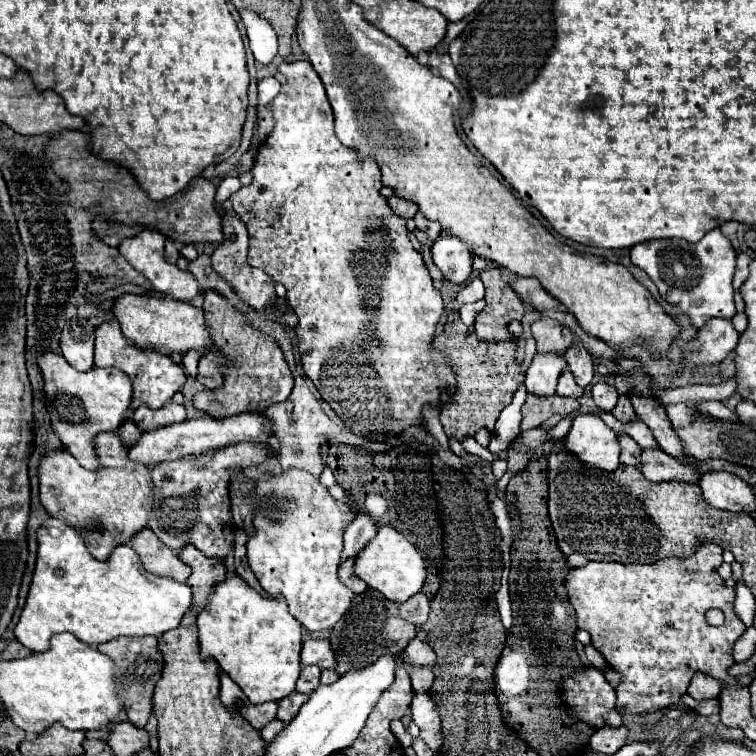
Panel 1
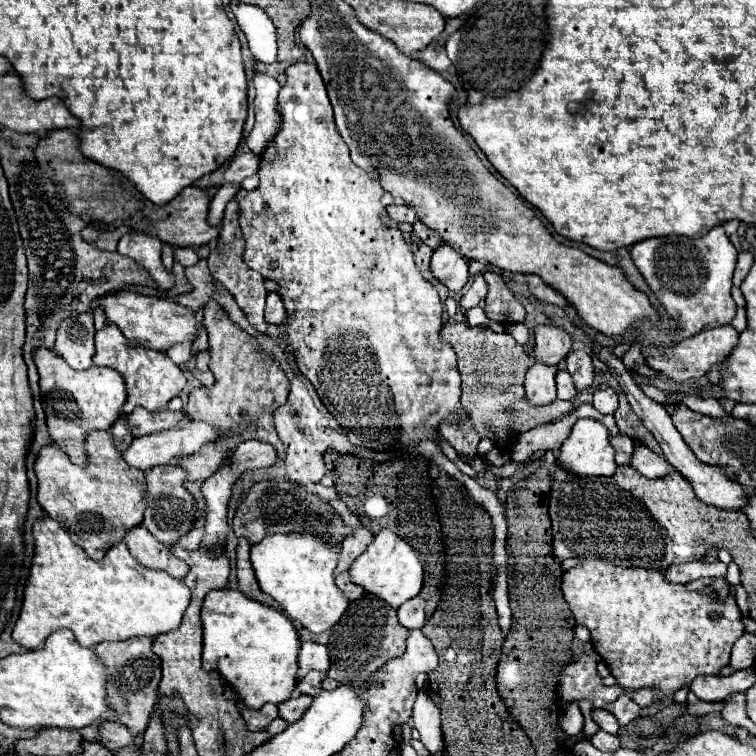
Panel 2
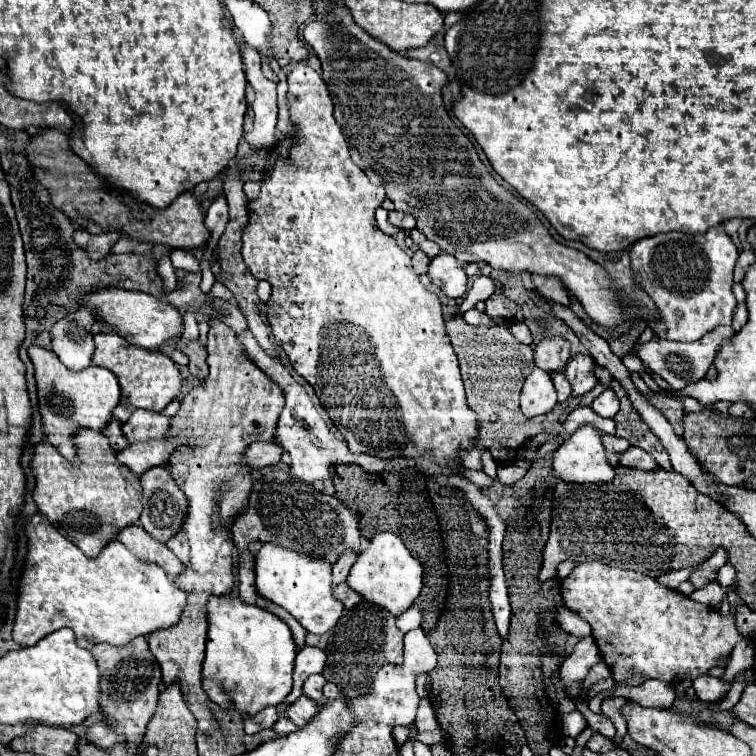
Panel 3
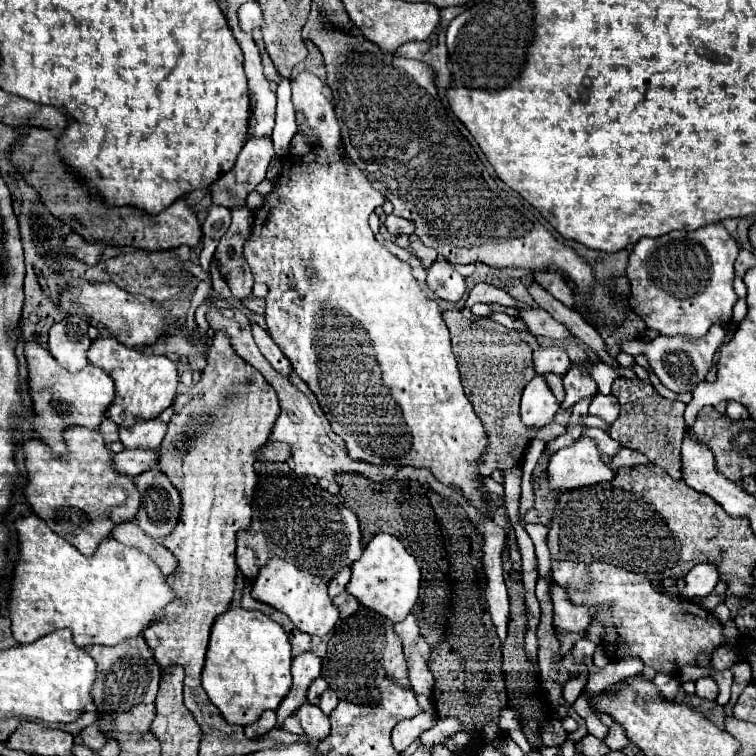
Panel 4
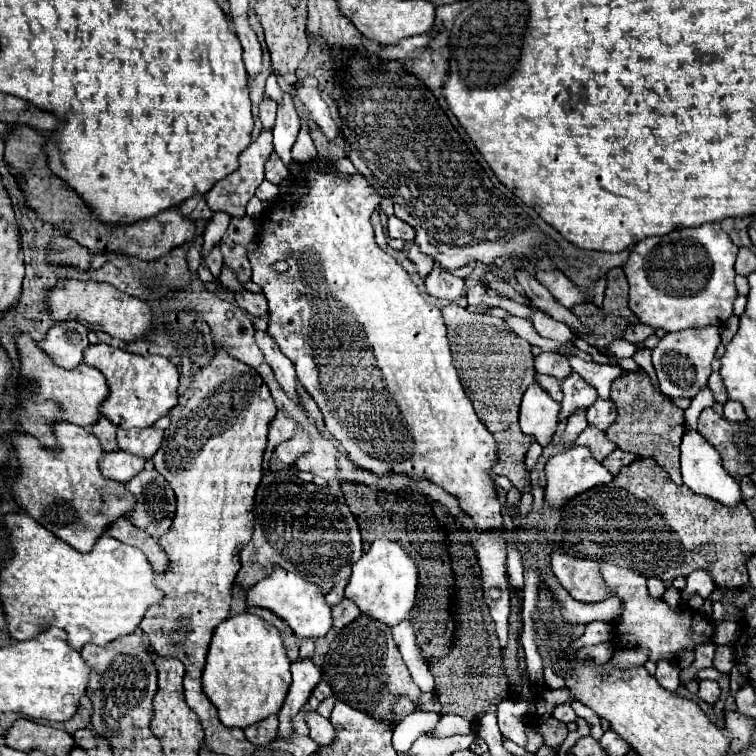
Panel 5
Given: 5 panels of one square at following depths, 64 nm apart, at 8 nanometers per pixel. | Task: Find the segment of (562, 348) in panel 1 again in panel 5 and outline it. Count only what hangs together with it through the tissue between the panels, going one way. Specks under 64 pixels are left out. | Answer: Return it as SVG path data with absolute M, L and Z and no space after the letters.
M542 352L540 356L536 356L536 372L564 380L572 374L572 368L570 368L566 356L562 356L558 352Z

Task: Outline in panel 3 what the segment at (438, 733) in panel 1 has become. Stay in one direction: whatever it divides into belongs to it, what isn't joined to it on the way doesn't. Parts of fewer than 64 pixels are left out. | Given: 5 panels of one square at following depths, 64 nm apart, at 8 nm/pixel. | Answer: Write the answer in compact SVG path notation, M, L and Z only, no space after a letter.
M426 698L420 702L418 716L416 716L416 726L418 726L418 732L430 732L430 730L438 728L438 720L436 720L434 708Z

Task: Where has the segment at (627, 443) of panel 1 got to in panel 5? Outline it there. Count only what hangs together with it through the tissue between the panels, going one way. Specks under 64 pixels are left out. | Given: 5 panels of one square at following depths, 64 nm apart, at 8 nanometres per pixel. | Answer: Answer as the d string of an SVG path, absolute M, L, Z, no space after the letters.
M588 426L588 428L576 438L576 442L574 442L572 446L586 446L586 448L590 448L592 458L594 458L594 460L600 460L600 462L604 460L606 454L610 454L610 452L616 448L612 442L608 442L608 440L604 438L602 432L596 432L596 428L592 428L592 426Z

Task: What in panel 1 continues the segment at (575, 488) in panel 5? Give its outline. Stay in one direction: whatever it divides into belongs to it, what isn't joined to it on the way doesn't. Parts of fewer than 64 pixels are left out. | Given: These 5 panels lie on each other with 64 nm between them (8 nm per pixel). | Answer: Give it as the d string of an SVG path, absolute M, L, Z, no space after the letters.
M576 414L564 448L584 466L614 472L618 468L620 446L616 434L592 414Z

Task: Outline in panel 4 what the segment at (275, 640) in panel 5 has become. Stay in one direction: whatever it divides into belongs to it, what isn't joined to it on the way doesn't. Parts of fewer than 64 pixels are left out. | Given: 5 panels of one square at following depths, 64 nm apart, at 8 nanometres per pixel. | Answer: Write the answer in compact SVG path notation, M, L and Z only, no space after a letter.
M230 608L218 616L202 670L202 688L212 704L230 724L248 726L260 718L264 710L276 710L292 686L290 676L290 644L288 634L280 624L244 608Z

